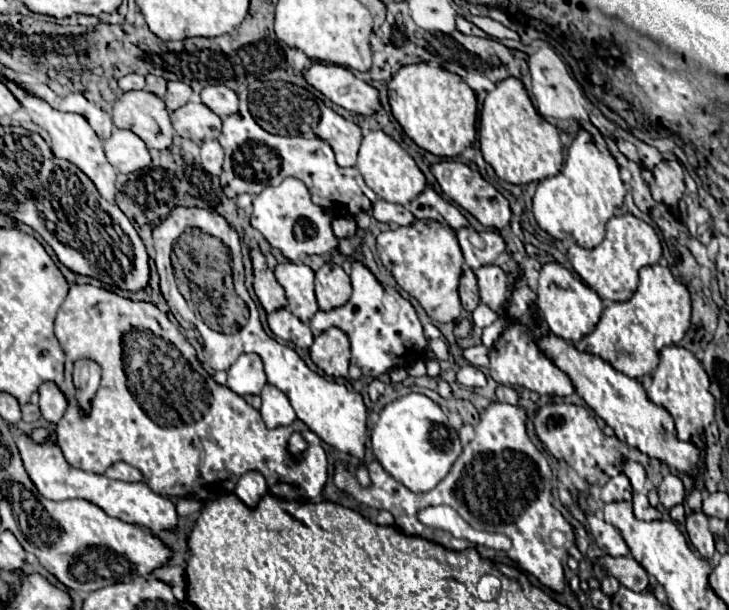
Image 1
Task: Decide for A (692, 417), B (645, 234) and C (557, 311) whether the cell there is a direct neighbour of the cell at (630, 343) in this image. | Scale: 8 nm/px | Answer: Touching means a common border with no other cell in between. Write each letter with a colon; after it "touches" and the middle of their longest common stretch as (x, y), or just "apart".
A: touches (659, 356)
B: touches (636, 286)
C: touches (596, 324)

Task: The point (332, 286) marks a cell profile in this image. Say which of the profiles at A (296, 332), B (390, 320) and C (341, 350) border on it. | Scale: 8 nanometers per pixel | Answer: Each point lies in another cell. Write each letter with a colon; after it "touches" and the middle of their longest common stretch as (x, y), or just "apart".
A: apart
B: touches (345, 303)
C: apart

